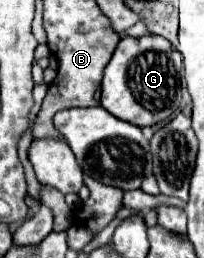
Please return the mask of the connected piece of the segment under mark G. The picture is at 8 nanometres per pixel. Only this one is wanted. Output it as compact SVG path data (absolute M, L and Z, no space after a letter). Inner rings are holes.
M123 36L109 60L101 82L101 106L113 116L137 124L155 126L173 116L181 102L179 70L183 68L181 54L163 36Z

